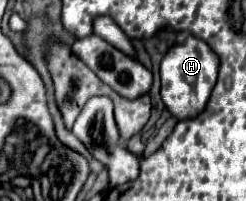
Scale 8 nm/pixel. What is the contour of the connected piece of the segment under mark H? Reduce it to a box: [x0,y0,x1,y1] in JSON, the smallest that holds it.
[161,35,219,119]

